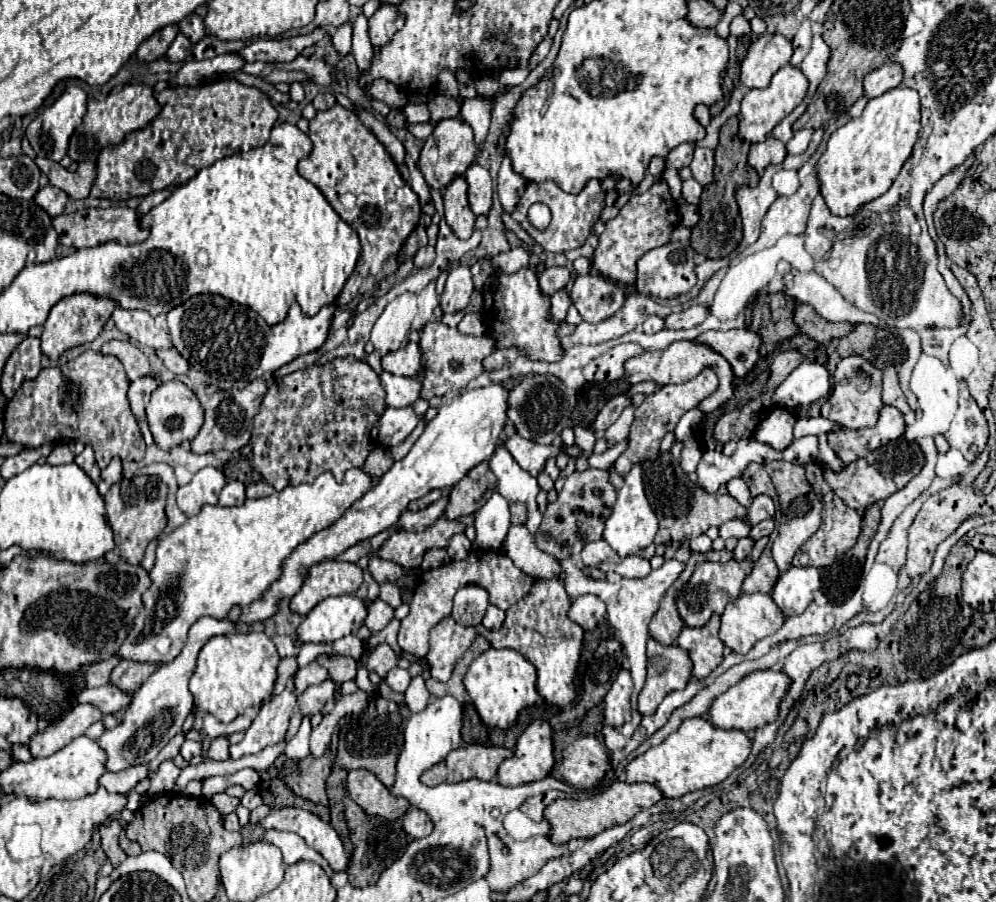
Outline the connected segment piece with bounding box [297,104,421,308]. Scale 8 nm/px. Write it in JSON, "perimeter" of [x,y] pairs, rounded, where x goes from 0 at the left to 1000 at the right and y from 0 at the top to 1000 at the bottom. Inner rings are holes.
{"perimeter":[[[336,115],[326,124],[318,124],[318,129],[310,133],[310,153],[314,157],[314,166],[300,180],[300,193],[324,213],[336,235],[360,259],[362,266],[358,295],[338,330],[338,339],[344,341],[399,299],[399,282],[421,246],[423,226],[419,215],[415,215],[413,206],[401,193],[387,162],[360,135],[354,122]],[[348,213],[358,220],[358,228],[354,233],[346,233],[340,224],[340,217]]]}

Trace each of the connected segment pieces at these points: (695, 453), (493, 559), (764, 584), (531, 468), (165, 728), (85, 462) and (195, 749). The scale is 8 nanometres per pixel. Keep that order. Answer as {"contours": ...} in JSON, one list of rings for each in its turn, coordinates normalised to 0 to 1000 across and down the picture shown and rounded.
{"contours":[[[[690,488],[688,497],[684,501],[684,519],[690,525],[694,525],[694,523],[698,523],[702,510],[704,510],[704,497],[702,497],[702,492],[698,488]]],[[[473,610],[473,614],[467,621],[451,623],[443,630],[429,632],[423,636],[421,650],[417,652],[411,681],[403,687],[403,698],[401,698],[401,707],[399,707],[401,716],[411,727],[427,729],[431,723],[433,696],[439,694],[445,685],[449,685],[453,681],[453,670],[455,670],[457,656],[469,647],[479,647],[479,650],[487,652],[491,656],[491,667],[503,676],[509,676],[531,656],[535,645],[537,645],[537,641],[527,636],[525,632],[521,632],[509,614],[491,612],[491,610]]],[[[780,585],[772,594],[772,601],[764,614],[764,619],[758,623],[756,634],[746,643],[746,656],[774,656],[778,643],[782,641],[782,632],[780,625],[776,623],[774,615],[774,605],[780,595]]],[[[515,481],[507,488],[507,497],[511,503],[519,510],[519,514],[529,521],[533,528],[539,528],[541,521],[547,517],[547,510],[551,506],[559,506],[561,499],[557,494],[543,494],[533,488],[523,486],[521,481]]],[[[208,683],[200,685],[192,694],[190,707],[188,707],[182,725],[172,736],[160,738],[150,749],[150,754],[134,769],[132,780],[126,785],[126,796],[115,807],[105,807],[103,814],[97,818],[97,825],[107,836],[105,851],[109,856],[121,856],[130,849],[150,847],[174,816],[186,814],[184,800],[190,794],[190,789],[194,787],[194,772],[192,772],[188,758],[196,743],[198,725],[212,705],[230,703],[234,698],[236,698],[236,692],[232,687],[216,687],[216,685],[208,685]]],[[[85,494],[85,499],[75,508],[75,514],[79,514],[89,525],[89,530],[95,537],[99,534],[99,517],[95,514],[95,506],[93,506],[93,497],[91,494]]],[[[186,820],[184,827],[182,827],[182,831],[180,831],[180,836],[190,845],[192,840],[202,838],[202,825],[200,823],[194,823],[194,820]]]]}

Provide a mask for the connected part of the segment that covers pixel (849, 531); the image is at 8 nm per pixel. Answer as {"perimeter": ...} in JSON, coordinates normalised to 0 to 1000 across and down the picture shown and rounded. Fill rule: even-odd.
{"perimeter":[[[820,512],[808,514],[808,523],[810,523],[810,532],[812,532],[814,541],[824,545],[824,552],[826,552],[826,581],[800,610],[800,614],[796,619],[796,627],[820,627],[820,630],[826,630],[826,627],[834,627],[836,625],[836,621],[838,621],[838,603],[840,603],[840,614],[848,614],[860,601],[860,594],[864,590],[864,572],[856,563],[850,563],[846,559],[846,554],[842,554],[834,545],[834,541],[830,541],[830,534],[826,532],[826,517],[824,514],[820,514]]]}

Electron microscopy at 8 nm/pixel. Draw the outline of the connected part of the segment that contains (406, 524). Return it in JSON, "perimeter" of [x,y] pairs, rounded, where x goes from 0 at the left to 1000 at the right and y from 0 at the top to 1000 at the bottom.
{"perimeter":[[[445,545],[445,550],[435,557],[433,561],[425,563],[425,565],[419,565],[419,568],[411,568],[407,565],[401,574],[401,585],[407,588],[407,590],[417,590],[417,588],[427,588],[429,583],[433,583],[447,565],[447,559],[449,559],[449,545]]]}

